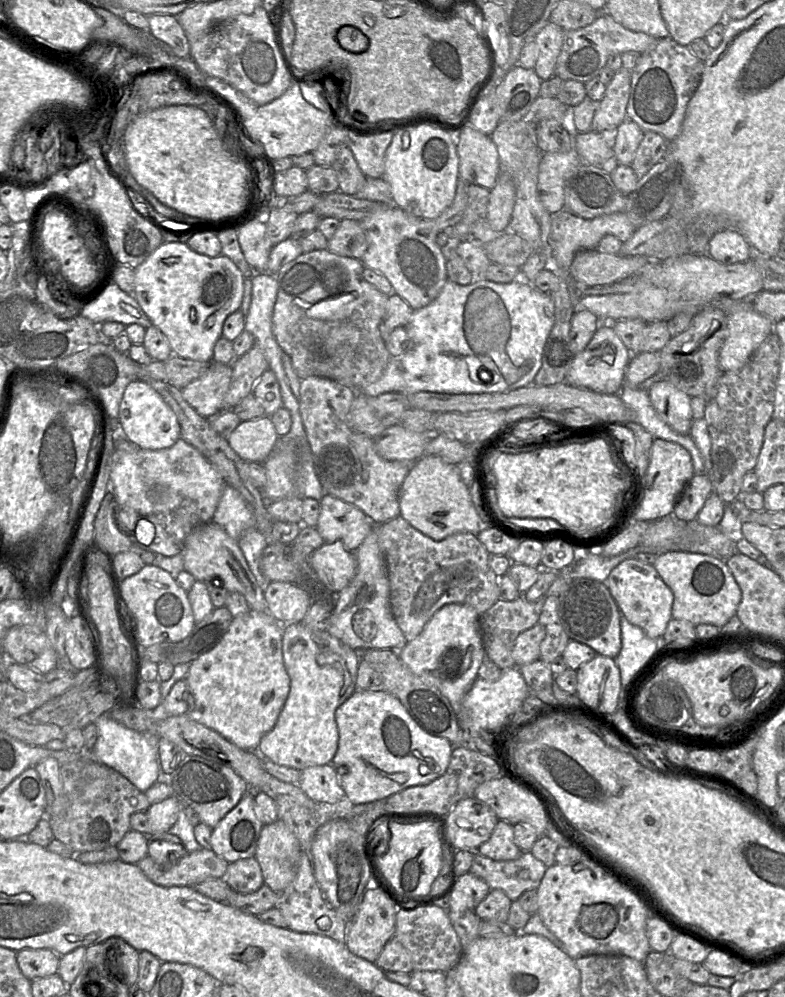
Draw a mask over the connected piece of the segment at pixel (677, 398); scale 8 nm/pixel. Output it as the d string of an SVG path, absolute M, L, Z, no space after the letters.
M667 380L654 383L648 392L658 416L679 434L689 434L693 422L690 396Z

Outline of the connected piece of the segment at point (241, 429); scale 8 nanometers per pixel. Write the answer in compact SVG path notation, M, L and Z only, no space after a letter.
M270 416L241 422L226 441L244 461L263 463L273 451L278 434Z

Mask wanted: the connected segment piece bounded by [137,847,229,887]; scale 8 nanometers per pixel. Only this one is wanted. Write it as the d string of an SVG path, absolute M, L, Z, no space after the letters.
M201 848L188 852L169 869L162 869L150 856L145 856L138 867L153 883L163 887L191 886L209 879L221 879L229 863L217 856L212 849Z

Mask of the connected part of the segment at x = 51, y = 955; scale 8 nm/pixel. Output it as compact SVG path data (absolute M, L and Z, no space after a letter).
M23 949L16 954L19 969L30 981L58 973L61 956L50 949Z

